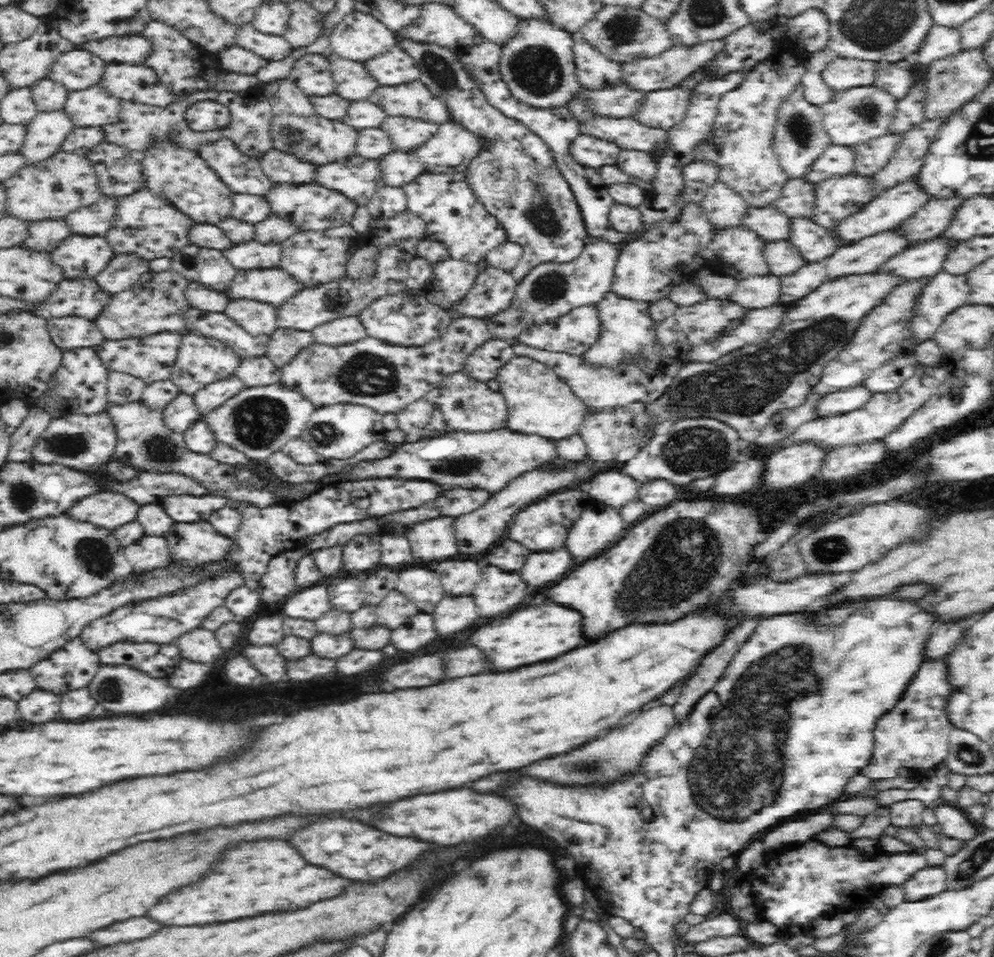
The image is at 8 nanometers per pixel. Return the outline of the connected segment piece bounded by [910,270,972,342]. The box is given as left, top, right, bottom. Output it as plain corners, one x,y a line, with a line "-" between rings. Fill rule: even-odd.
942,270
932,277
922,288
922,296
916,302
915,316
910,322
916,341
932,339
946,317
968,305
970,292
972,287
967,274
955,275

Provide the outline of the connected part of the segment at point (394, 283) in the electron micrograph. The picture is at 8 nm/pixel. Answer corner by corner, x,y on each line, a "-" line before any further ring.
404,241
402,244
393,245
390,249
382,251
377,263
377,274
368,280
355,282
346,280
332,280
328,283
300,290
296,296
290,298
277,307
278,328
312,331
316,326
330,322
344,316
359,316
368,304
377,298
386,295
395,295
407,288
406,280
409,272
409,262
417,256
418,241

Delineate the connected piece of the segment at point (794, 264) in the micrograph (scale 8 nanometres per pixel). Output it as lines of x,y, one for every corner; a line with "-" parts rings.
790,241
768,242
764,248
764,259
771,274
779,277
794,274
808,263
800,249

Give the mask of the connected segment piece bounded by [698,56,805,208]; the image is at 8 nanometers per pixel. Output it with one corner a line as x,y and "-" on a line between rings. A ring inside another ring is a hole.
798,56
799,64
795,66
785,65
777,61
775,57
770,62
757,63
738,88
722,94
713,130
710,132
710,139
700,146
701,154
698,159
718,163
721,168
719,181
728,184
732,190
736,190
751,208
773,207
775,202
782,197
782,192
790,180
788,174
780,166
778,157
774,154
773,138
780,103
784,102
801,82
800,76
805,71
801,62
803,59
804,56

